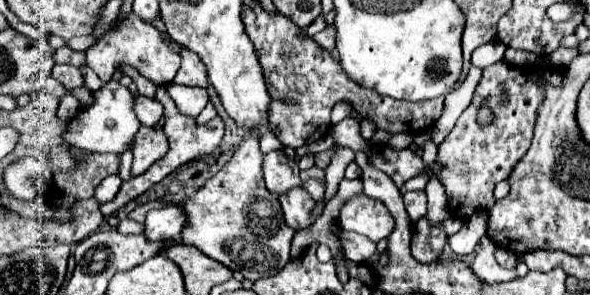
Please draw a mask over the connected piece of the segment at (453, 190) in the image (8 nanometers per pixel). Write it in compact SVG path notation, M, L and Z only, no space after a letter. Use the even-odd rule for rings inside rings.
M504 60L482 70L482 80L474 92L472 104L458 118L454 130L438 146L438 156L430 166L430 174L438 176L442 186L446 188L448 206L454 218L468 220L474 212L486 212L494 206L494 186L512 174L518 160L530 148L538 108L546 98L546 86L562 86L564 78L566 72L560 72L556 68L512 66ZM502 92L506 94L506 100L496 102ZM484 94L490 94L490 106L496 114L496 122L488 128L480 128L476 124L476 110L482 104Z

